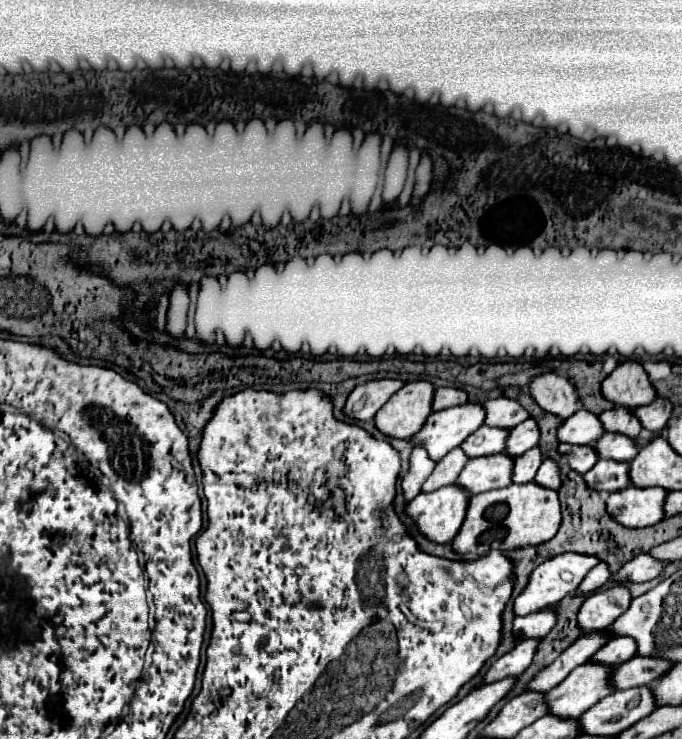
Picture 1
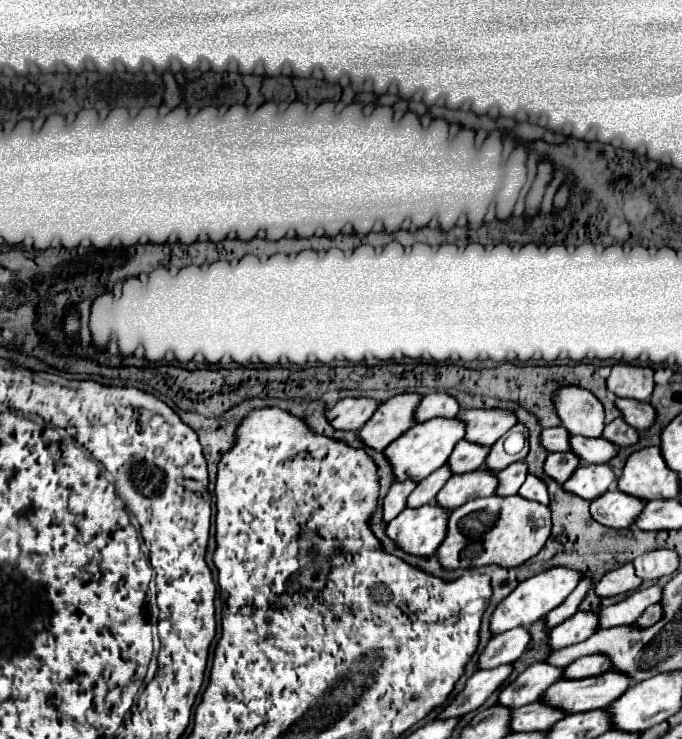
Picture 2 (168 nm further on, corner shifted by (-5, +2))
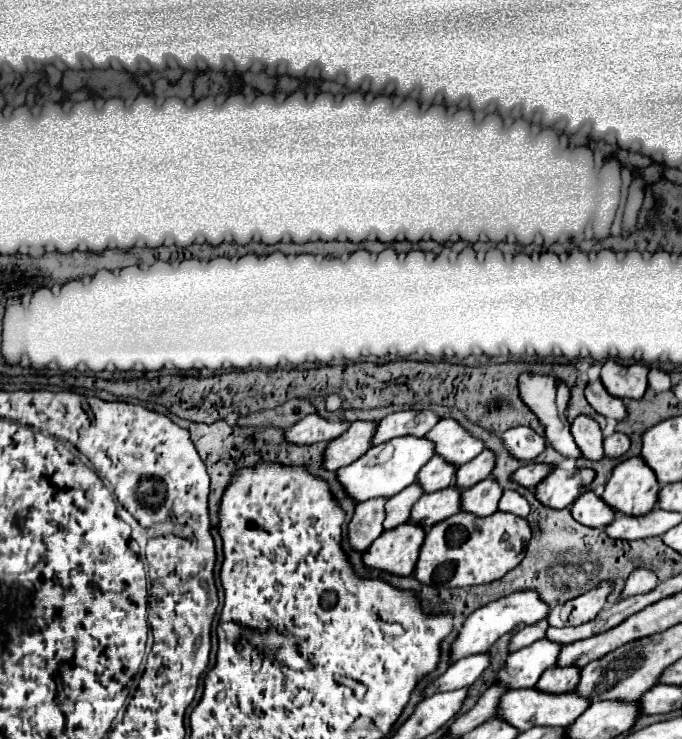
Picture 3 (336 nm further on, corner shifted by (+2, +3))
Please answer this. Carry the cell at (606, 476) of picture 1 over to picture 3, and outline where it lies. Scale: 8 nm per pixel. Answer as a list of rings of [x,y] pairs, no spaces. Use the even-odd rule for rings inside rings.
[[[554,468],[536,486],[536,498],[550,508],[568,508],[574,504],[580,492],[584,492],[592,484],[594,478],[596,472],[592,468],[576,468],[572,472]]]

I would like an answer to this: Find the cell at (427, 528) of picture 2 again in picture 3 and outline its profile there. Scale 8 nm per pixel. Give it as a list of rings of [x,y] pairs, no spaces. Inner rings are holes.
[[[404,522],[382,536],[364,552],[364,564],[390,574],[408,576],[414,572],[426,530],[418,524]]]

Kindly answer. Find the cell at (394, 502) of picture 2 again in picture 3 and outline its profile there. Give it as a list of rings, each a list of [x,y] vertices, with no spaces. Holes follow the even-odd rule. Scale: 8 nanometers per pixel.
[[[388,498],[366,500],[356,506],[354,518],[348,524],[348,536],[354,550],[368,550],[368,546],[382,534]]]

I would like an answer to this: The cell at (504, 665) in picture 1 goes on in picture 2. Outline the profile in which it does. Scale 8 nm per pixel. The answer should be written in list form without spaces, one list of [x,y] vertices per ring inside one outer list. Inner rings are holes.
[[[501,665],[501,667],[489,669],[489,671],[475,671],[467,679],[463,691],[459,691],[457,697],[449,705],[445,705],[445,709],[437,715],[437,719],[461,717],[465,713],[475,711],[509,677],[511,669],[513,669],[511,665]]]

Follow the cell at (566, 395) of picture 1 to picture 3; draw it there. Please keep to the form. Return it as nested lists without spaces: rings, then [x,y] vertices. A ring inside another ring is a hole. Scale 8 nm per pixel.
[[[584,414],[576,416],[572,420],[570,432],[574,436],[574,442],[582,450],[584,458],[600,460],[604,456],[604,450],[602,450],[602,432],[600,432],[600,426],[598,426],[598,422],[594,418],[584,416]]]

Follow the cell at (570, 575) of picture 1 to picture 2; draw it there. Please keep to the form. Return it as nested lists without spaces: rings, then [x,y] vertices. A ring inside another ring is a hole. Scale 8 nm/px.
[[[555,567],[555,569],[549,569],[547,573],[539,573],[539,575],[531,577],[531,579],[527,579],[527,581],[523,581],[493,611],[493,615],[489,619],[489,631],[491,631],[491,635],[499,635],[499,633],[505,633],[505,631],[515,629],[515,627],[529,627],[531,623],[543,619],[551,609],[559,607],[565,601],[565,597],[577,587],[579,579],[581,579],[579,573],[575,573],[571,569]]]

